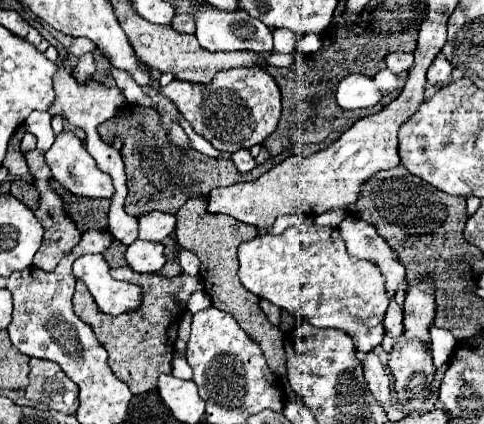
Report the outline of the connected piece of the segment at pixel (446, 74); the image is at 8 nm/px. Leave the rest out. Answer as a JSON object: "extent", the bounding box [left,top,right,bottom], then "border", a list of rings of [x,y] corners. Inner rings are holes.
{"extent":[428,54,452,86],"border":[[[438,54],[432,66],[428,68],[428,84],[430,86],[448,86],[452,82],[452,66],[450,62]]]}

